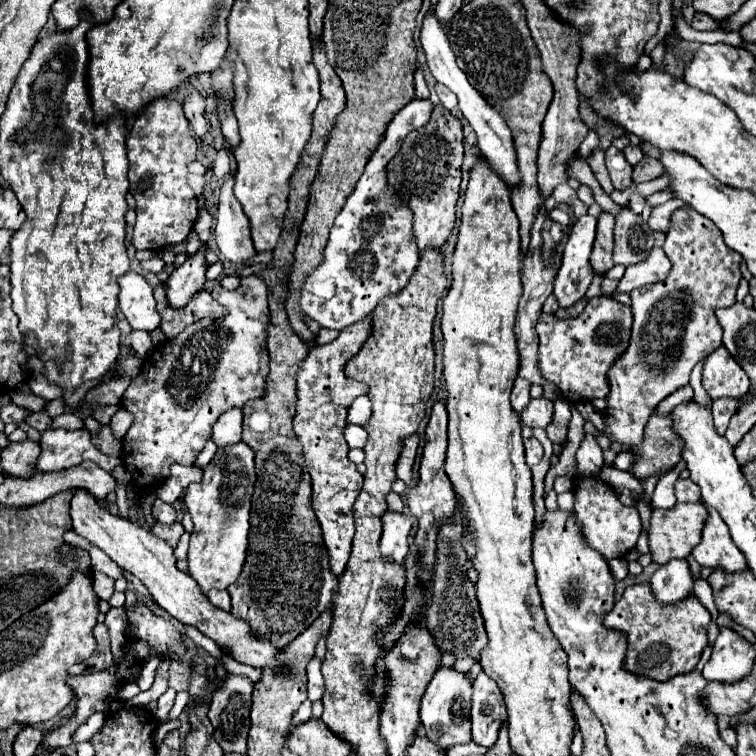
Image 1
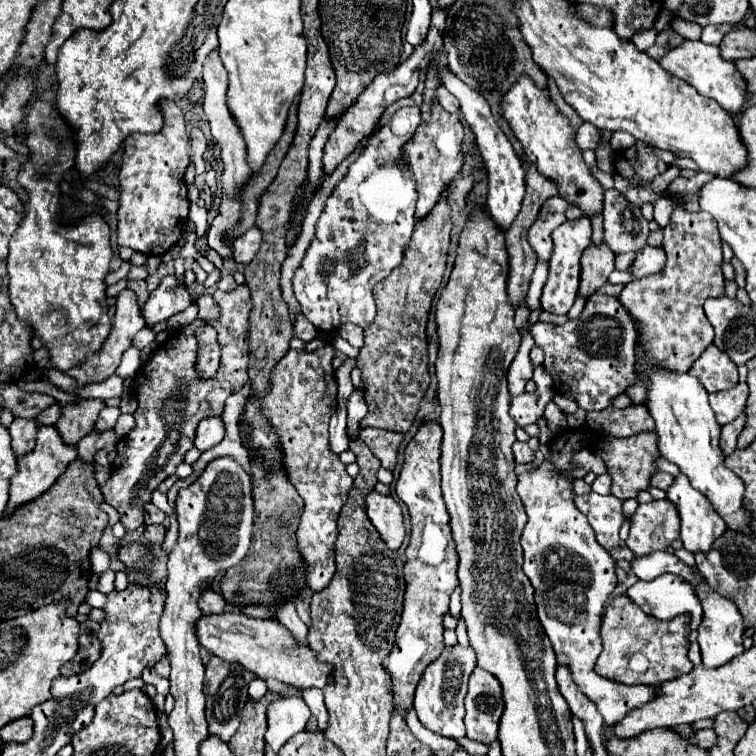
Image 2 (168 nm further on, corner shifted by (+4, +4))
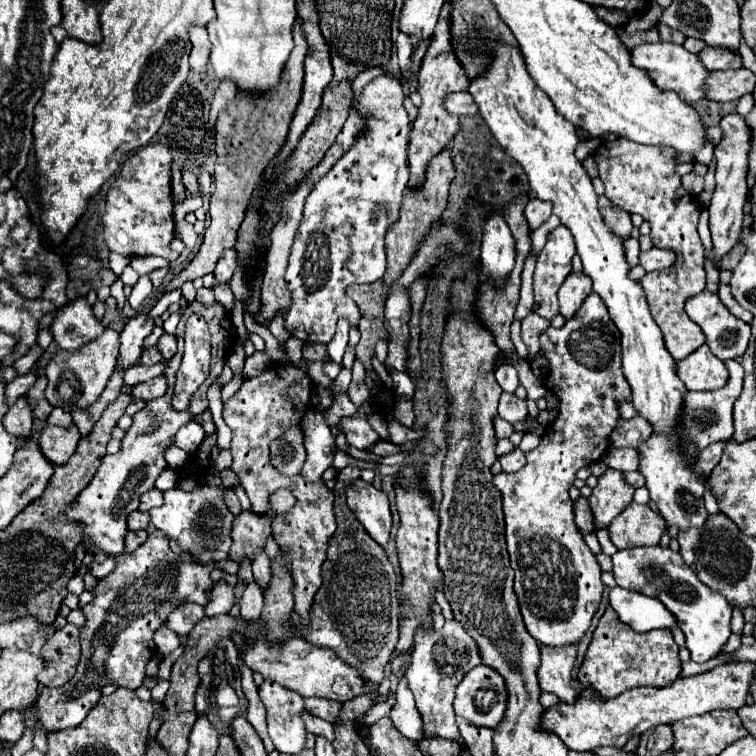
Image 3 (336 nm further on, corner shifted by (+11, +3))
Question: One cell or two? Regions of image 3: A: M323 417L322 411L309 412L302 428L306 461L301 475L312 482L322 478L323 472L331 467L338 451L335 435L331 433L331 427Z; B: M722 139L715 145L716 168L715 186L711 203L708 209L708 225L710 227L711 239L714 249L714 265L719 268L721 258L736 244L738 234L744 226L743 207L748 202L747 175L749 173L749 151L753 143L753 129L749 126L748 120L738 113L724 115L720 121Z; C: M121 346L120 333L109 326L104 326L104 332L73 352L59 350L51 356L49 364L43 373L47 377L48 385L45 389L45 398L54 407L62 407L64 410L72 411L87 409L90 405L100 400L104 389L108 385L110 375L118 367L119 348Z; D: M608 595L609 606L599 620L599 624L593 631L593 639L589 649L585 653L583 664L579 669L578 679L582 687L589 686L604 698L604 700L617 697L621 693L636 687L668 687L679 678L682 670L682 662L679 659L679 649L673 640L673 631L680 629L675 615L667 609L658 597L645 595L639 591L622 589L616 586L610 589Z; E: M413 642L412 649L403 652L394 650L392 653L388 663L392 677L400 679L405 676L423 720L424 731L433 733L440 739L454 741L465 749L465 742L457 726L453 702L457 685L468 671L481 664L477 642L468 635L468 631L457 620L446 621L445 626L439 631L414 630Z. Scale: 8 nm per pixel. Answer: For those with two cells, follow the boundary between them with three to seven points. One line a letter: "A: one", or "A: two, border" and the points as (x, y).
A: one
B: one
C: one
D: two, border (609, 606), (620, 620), (628, 624), (636, 632), (646, 632), (664, 627), (670, 629)
E: two, border (413, 647), (410, 662), (404, 675)

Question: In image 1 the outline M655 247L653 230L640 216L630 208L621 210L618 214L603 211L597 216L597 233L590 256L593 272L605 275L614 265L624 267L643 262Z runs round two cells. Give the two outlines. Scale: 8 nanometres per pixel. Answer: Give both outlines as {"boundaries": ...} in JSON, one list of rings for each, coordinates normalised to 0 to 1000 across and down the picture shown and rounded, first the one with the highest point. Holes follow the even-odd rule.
{"boundaries":[[[[833,275],[813,283],[811,348],[825,353],[851,347],[866,327],[864,304]]],[[[798,279],[790,286],[790,308],[780,339],[784,360],[800,364],[811,348],[813,283]]]]}

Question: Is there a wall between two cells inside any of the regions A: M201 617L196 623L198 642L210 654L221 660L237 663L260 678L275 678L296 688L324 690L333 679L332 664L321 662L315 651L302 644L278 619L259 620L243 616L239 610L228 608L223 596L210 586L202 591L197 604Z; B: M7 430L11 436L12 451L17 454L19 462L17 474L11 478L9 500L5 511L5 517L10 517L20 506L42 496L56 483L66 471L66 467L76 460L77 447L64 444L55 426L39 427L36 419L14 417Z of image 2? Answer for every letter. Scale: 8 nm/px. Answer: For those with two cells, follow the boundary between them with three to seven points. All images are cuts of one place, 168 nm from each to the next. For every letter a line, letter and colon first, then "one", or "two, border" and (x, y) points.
A: two, border (229, 609), (221, 613), (201, 616)
B: two, border (39, 427), (36, 433), (35, 445), (28, 453), (18, 457)

